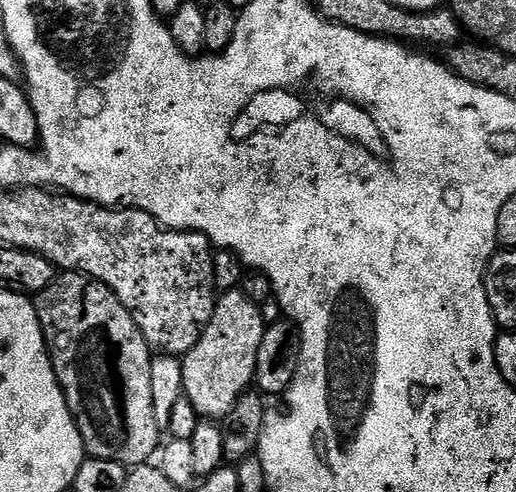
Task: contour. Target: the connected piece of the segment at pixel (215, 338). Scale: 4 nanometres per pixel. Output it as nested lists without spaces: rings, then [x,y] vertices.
[[[240,290],[220,293],[211,322],[201,331],[199,342],[181,360],[183,370],[184,395],[195,406],[198,417],[210,421],[220,421],[235,406],[235,402],[254,383],[257,375],[257,359],[259,358],[259,342],[263,342],[263,334],[267,325],[261,317],[258,301],[252,296],[245,296]]]

